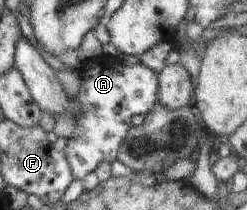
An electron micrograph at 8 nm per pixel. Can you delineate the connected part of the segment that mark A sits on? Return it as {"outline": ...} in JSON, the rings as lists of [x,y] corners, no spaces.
{"outline":[[[86,60],[81,63],[83,67],[77,68],[77,72],[82,79],[81,87],[78,91],[77,102],[79,102],[79,114],[81,117],[75,118],[75,136],[68,138],[68,145],[64,148],[63,154],[69,162],[69,168],[73,172],[74,180],[83,180],[91,171],[97,170],[101,162],[113,162],[117,159],[117,153],[127,131],[131,127],[131,118],[137,114],[147,114],[157,102],[159,102],[159,78],[157,73],[147,68],[145,64],[139,62],[132,66],[117,64],[117,62],[95,62]]]}

